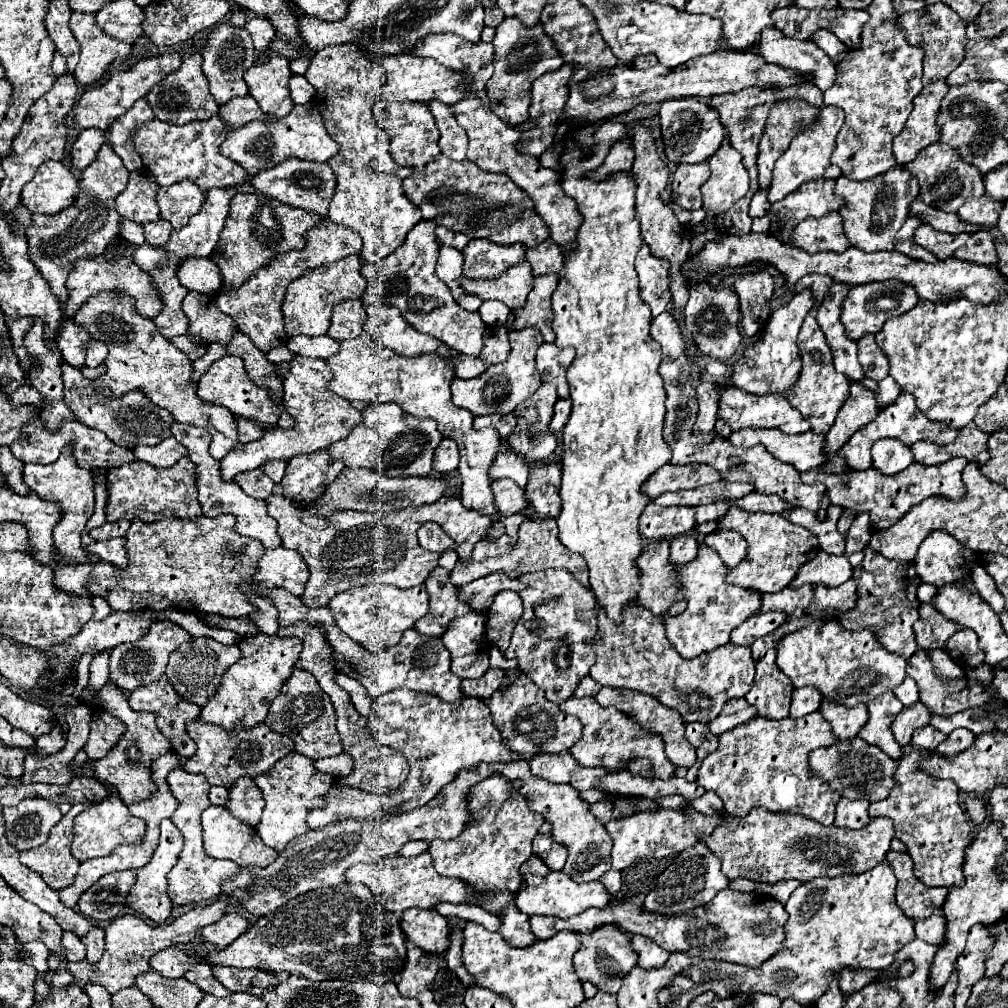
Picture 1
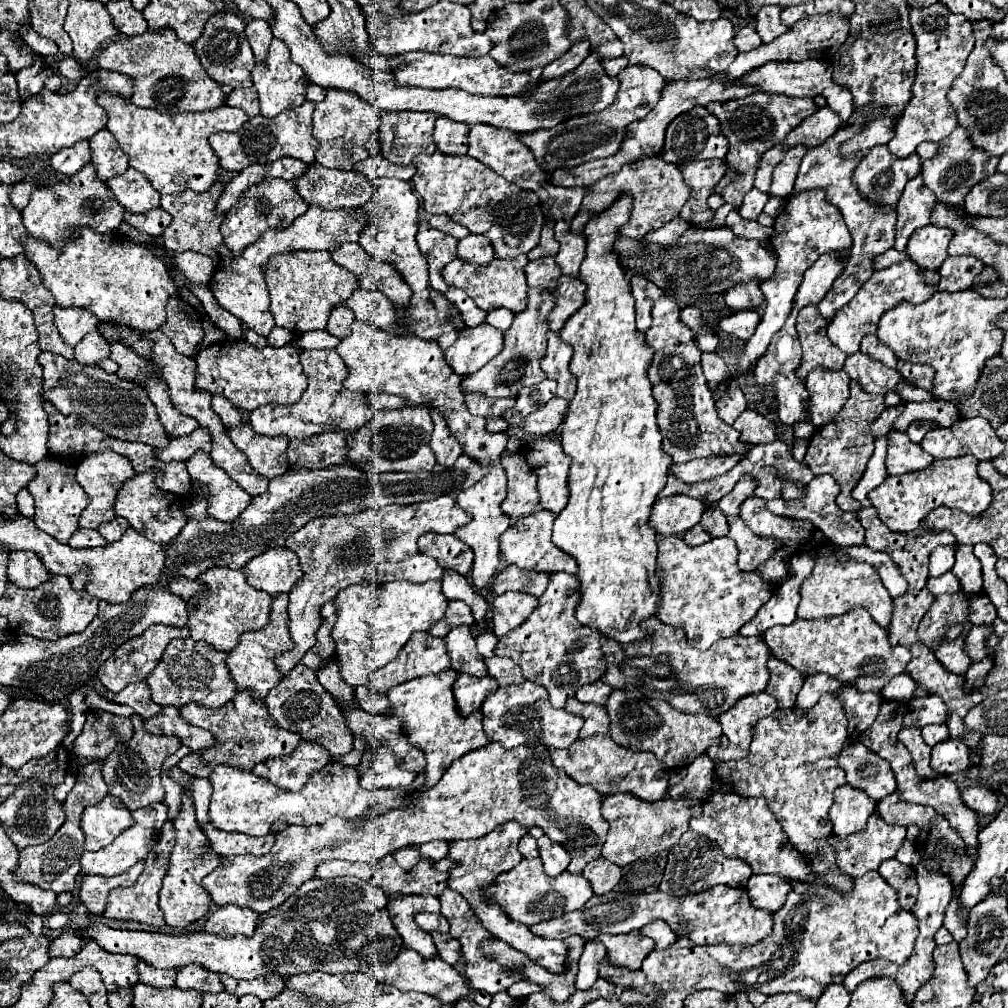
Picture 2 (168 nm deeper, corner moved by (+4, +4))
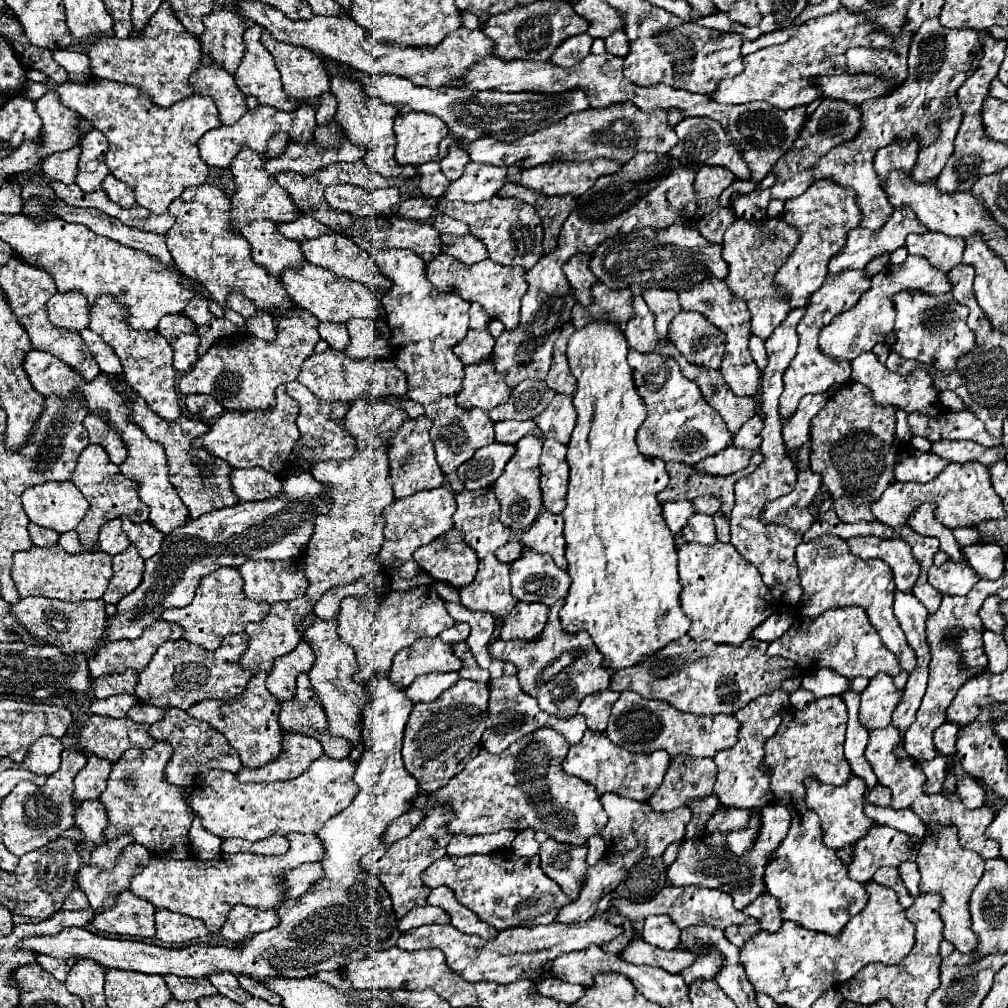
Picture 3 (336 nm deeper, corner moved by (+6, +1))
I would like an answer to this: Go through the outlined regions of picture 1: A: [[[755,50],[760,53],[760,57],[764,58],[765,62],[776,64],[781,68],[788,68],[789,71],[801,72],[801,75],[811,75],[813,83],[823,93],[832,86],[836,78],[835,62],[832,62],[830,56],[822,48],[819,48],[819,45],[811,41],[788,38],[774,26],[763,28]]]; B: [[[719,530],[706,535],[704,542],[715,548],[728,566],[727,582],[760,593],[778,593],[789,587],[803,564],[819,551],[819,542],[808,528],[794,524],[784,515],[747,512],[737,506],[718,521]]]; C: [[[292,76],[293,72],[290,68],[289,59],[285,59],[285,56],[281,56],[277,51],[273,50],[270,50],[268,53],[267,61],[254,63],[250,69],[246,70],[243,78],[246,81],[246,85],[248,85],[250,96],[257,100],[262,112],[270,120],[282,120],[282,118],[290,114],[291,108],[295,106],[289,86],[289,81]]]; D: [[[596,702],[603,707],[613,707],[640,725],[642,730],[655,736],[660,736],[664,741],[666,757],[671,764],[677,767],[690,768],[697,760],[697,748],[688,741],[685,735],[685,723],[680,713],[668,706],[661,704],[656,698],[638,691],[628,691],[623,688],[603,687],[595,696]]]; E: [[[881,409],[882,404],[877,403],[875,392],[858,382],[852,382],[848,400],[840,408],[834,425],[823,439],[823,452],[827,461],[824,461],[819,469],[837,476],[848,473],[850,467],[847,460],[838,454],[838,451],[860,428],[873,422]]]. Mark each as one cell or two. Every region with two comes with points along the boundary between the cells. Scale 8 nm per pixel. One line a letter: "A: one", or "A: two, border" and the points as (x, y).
A: one
B: two, border (719, 530), (723, 528), (734, 529), (747, 544), (744, 558), (729, 569)
C: one
D: one
E: one

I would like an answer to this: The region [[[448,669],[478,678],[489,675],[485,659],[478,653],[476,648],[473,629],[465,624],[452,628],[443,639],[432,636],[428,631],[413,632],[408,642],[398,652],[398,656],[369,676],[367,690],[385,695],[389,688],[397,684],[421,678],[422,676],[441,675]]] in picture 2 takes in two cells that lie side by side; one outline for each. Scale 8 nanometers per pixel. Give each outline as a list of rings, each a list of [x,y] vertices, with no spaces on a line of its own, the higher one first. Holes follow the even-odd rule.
[[[465,624],[455,626],[443,639],[453,671],[478,678],[489,675],[485,659],[476,648],[471,627]]]
[[[413,632],[398,656],[377,672],[369,676],[367,690],[385,695],[389,688],[422,676],[441,675],[451,669],[451,661],[445,648],[444,639],[432,636],[430,632]]]

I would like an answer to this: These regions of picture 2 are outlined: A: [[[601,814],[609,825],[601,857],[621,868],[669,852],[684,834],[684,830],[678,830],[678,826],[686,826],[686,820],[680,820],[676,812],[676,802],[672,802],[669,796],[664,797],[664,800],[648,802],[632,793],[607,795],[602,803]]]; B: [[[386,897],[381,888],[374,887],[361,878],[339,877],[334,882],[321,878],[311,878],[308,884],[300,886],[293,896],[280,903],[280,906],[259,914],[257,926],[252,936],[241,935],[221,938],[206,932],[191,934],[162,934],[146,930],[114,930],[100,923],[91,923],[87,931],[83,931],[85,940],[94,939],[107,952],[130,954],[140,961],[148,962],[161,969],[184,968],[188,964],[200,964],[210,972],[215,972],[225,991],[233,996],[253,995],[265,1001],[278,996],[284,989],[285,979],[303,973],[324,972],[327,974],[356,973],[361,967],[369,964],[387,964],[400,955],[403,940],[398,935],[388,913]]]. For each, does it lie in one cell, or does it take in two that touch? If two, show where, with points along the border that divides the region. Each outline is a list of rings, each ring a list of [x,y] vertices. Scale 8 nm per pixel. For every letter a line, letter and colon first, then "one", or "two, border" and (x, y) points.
A: one
B: two, border (217, 975), (220, 972), (239, 979), (252, 979), (267, 973), (277, 973), (285, 978)

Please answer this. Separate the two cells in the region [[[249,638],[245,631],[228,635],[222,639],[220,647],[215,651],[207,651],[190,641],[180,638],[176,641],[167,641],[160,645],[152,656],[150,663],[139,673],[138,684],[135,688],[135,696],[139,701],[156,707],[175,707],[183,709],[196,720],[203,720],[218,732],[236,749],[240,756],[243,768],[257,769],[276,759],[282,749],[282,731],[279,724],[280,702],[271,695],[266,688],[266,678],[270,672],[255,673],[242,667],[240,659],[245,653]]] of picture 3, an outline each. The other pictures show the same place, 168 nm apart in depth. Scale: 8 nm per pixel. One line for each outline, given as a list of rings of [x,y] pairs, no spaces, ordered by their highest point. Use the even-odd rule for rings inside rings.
[[[245,631],[222,639],[215,651],[207,651],[180,638],[160,645],[150,663],[139,673],[135,696],[139,701],[156,707],[175,707],[186,711],[204,700],[232,699],[244,691],[255,671],[242,667],[240,659],[245,653],[249,638]]]
[[[270,672],[255,673],[240,695],[232,699],[204,700],[186,710],[192,718],[203,720],[218,732],[236,749],[243,768],[257,769],[276,759],[282,749],[282,731],[279,724],[280,702],[266,688],[266,678]]]

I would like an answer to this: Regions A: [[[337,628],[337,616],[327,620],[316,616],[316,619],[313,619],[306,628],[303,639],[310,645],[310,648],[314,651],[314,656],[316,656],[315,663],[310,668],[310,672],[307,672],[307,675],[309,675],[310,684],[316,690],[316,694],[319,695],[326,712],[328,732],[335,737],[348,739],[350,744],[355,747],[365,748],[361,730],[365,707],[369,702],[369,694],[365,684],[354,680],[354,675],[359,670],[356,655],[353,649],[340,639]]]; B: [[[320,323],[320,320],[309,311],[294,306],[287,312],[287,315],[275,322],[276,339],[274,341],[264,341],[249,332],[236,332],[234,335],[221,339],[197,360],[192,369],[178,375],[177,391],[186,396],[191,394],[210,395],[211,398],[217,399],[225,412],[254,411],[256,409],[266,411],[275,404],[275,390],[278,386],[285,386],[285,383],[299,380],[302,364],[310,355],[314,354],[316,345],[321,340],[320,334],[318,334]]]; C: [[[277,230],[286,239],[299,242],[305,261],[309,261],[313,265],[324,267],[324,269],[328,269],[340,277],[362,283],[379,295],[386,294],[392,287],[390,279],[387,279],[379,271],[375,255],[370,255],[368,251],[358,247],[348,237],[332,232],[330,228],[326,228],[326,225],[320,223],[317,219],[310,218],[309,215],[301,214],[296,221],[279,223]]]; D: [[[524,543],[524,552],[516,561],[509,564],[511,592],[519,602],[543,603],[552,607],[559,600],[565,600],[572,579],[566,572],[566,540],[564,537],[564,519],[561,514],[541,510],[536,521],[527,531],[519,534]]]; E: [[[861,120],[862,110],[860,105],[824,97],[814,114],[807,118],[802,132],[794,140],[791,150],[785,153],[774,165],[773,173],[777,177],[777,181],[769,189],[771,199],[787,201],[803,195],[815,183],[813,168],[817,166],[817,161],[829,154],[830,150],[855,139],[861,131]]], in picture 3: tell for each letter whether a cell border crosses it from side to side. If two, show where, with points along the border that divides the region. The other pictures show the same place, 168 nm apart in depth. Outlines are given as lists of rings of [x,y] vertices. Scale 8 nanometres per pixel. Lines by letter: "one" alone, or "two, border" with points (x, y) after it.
A: one
B: one
C: two, border (330, 230), (314, 236), (298, 241)
D: two, border (524, 551), (535, 550), (547, 553), (564, 570)
E: one

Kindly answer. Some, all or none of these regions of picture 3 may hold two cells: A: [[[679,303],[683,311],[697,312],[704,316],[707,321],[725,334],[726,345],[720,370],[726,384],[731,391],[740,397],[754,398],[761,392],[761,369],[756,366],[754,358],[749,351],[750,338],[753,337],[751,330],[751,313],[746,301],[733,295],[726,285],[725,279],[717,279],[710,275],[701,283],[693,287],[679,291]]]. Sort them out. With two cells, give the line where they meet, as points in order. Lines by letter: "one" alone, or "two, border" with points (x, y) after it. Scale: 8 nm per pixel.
A: one

